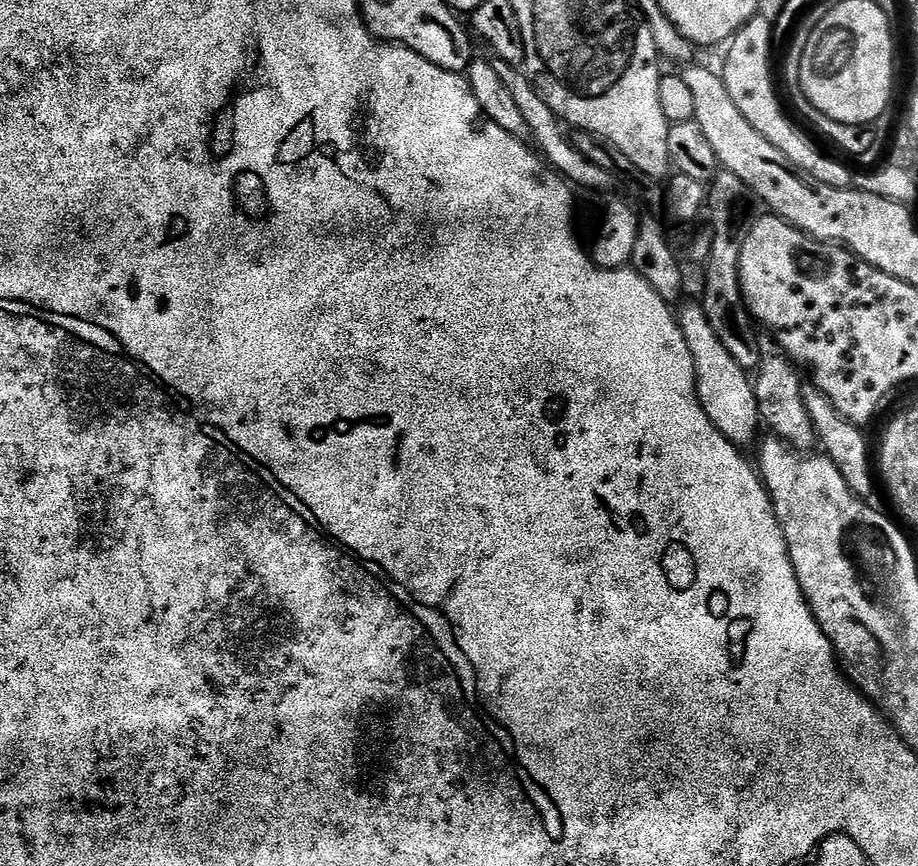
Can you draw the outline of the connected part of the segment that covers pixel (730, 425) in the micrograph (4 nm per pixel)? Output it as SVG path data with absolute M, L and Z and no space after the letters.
M699 303L688 304L678 312L680 329L690 346L690 358L694 358L696 367L696 397L700 399L700 408L706 410L706 418L716 429L737 446L755 445L758 440L756 431L761 431L760 407L756 401L756 390L749 373L730 355L730 350L722 346L710 318L706 318Z

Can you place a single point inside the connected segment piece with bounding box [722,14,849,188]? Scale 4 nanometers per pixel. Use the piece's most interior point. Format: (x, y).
(747, 71)

